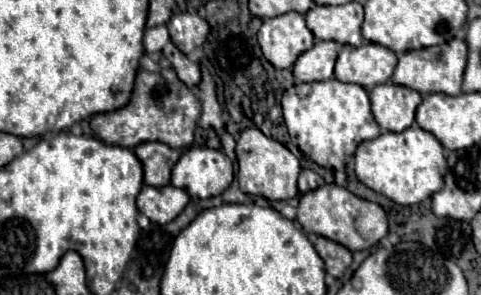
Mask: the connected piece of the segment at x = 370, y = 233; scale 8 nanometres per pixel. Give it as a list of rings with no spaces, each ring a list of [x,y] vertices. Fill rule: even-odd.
[[[325,184],[317,190],[305,192],[299,198],[297,222],[307,234],[319,234],[333,242],[339,242],[341,246],[347,246],[347,250],[351,252],[367,250],[387,234],[387,216],[383,208],[375,202],[357,198],[355,194],[337,184]]]

